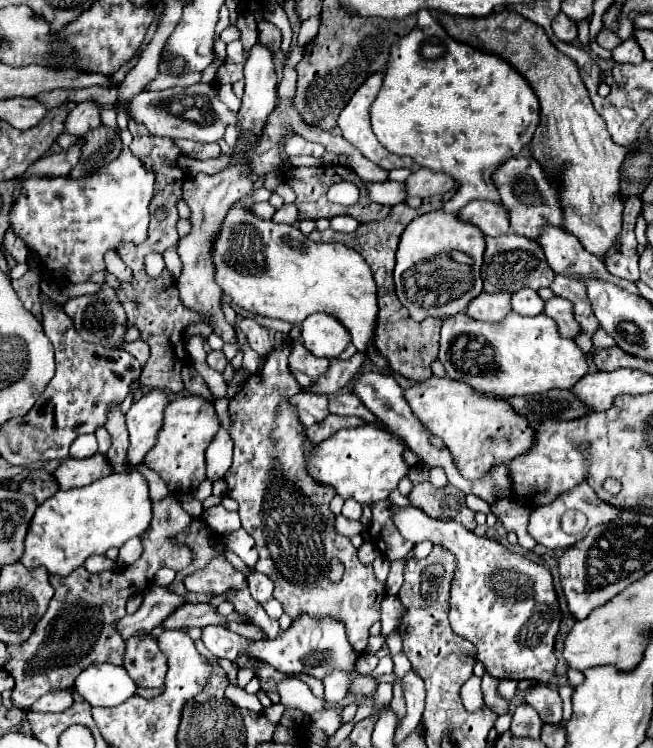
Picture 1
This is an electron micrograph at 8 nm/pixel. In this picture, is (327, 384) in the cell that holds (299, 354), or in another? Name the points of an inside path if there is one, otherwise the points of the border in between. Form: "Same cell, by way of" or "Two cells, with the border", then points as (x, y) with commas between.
Two cells, with the border (301, 387), (308, 388), (312, 383), (314, 383), (315, 380), (319, 378), (319, 376), (323, 376), (323, 374), (326, 374), (330, 364), (330, 360)

